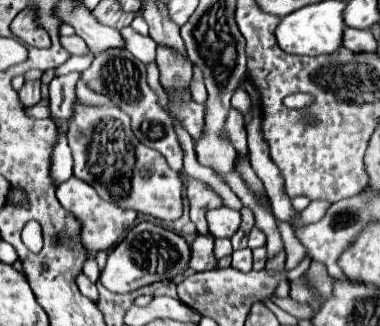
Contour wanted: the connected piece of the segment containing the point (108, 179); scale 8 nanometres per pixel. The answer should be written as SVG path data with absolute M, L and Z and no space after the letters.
M74 102L74 114L68 120L68 144L74 158L74 176L88 182L96 192L120 208L132 208L160 220L182 216L182 182L168 168L166 160L132 134L130 118L114 106L86 106Z

